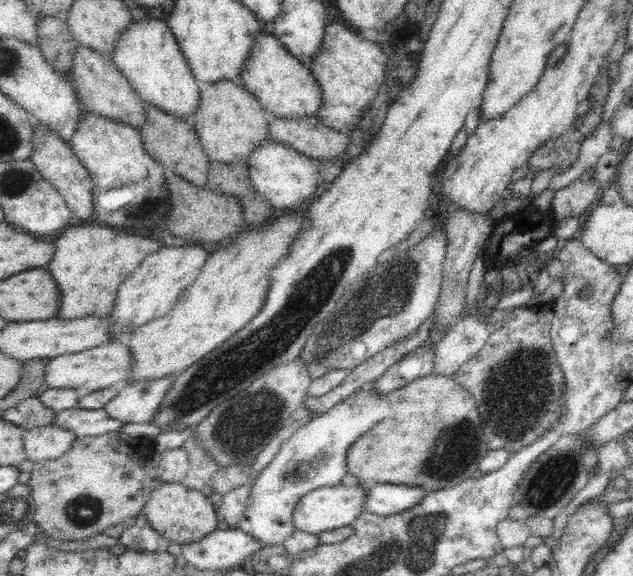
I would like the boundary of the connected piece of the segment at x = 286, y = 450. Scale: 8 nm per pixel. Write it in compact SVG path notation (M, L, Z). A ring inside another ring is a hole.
M371 383L356 390L348 399L342 400L335 408L329 410L324 415L315 417L302 425L295 433L288 437L280 446L272 461L261 471L261 474L253 484L243 516L238 524L239 529L246 535L259 541L261 546L281 545L284 540L291 536L294 531L293 510L295 504L316 488L323 486L332 487L341 482L341 478L347 474L347 465L345 465L345 454L349 444L355 442L364 432L371 430L375 423L383 418L389 417L393 408L389 408L387 398L371 391Z

